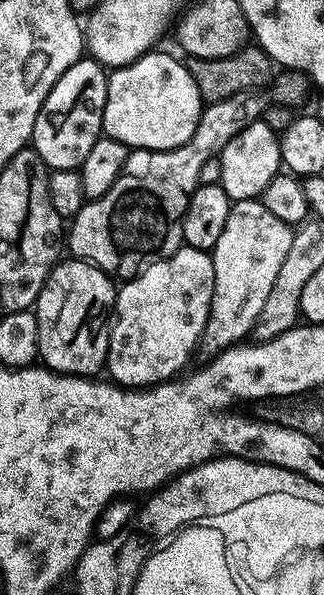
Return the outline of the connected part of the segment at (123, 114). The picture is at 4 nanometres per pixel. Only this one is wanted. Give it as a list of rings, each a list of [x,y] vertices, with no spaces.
[[[157,53],[145,54],[134,62],[116,67],[109,74],[101,128],[104,137],[119,140],[124,146],[133,150],[170,150],[179,148],[179,144],[187,144],[187,140],[191,140],[199,124],[199,116],[203,109],[201,93],[191,76],[188,65],[184,61],[176,62],[169,54]]]

